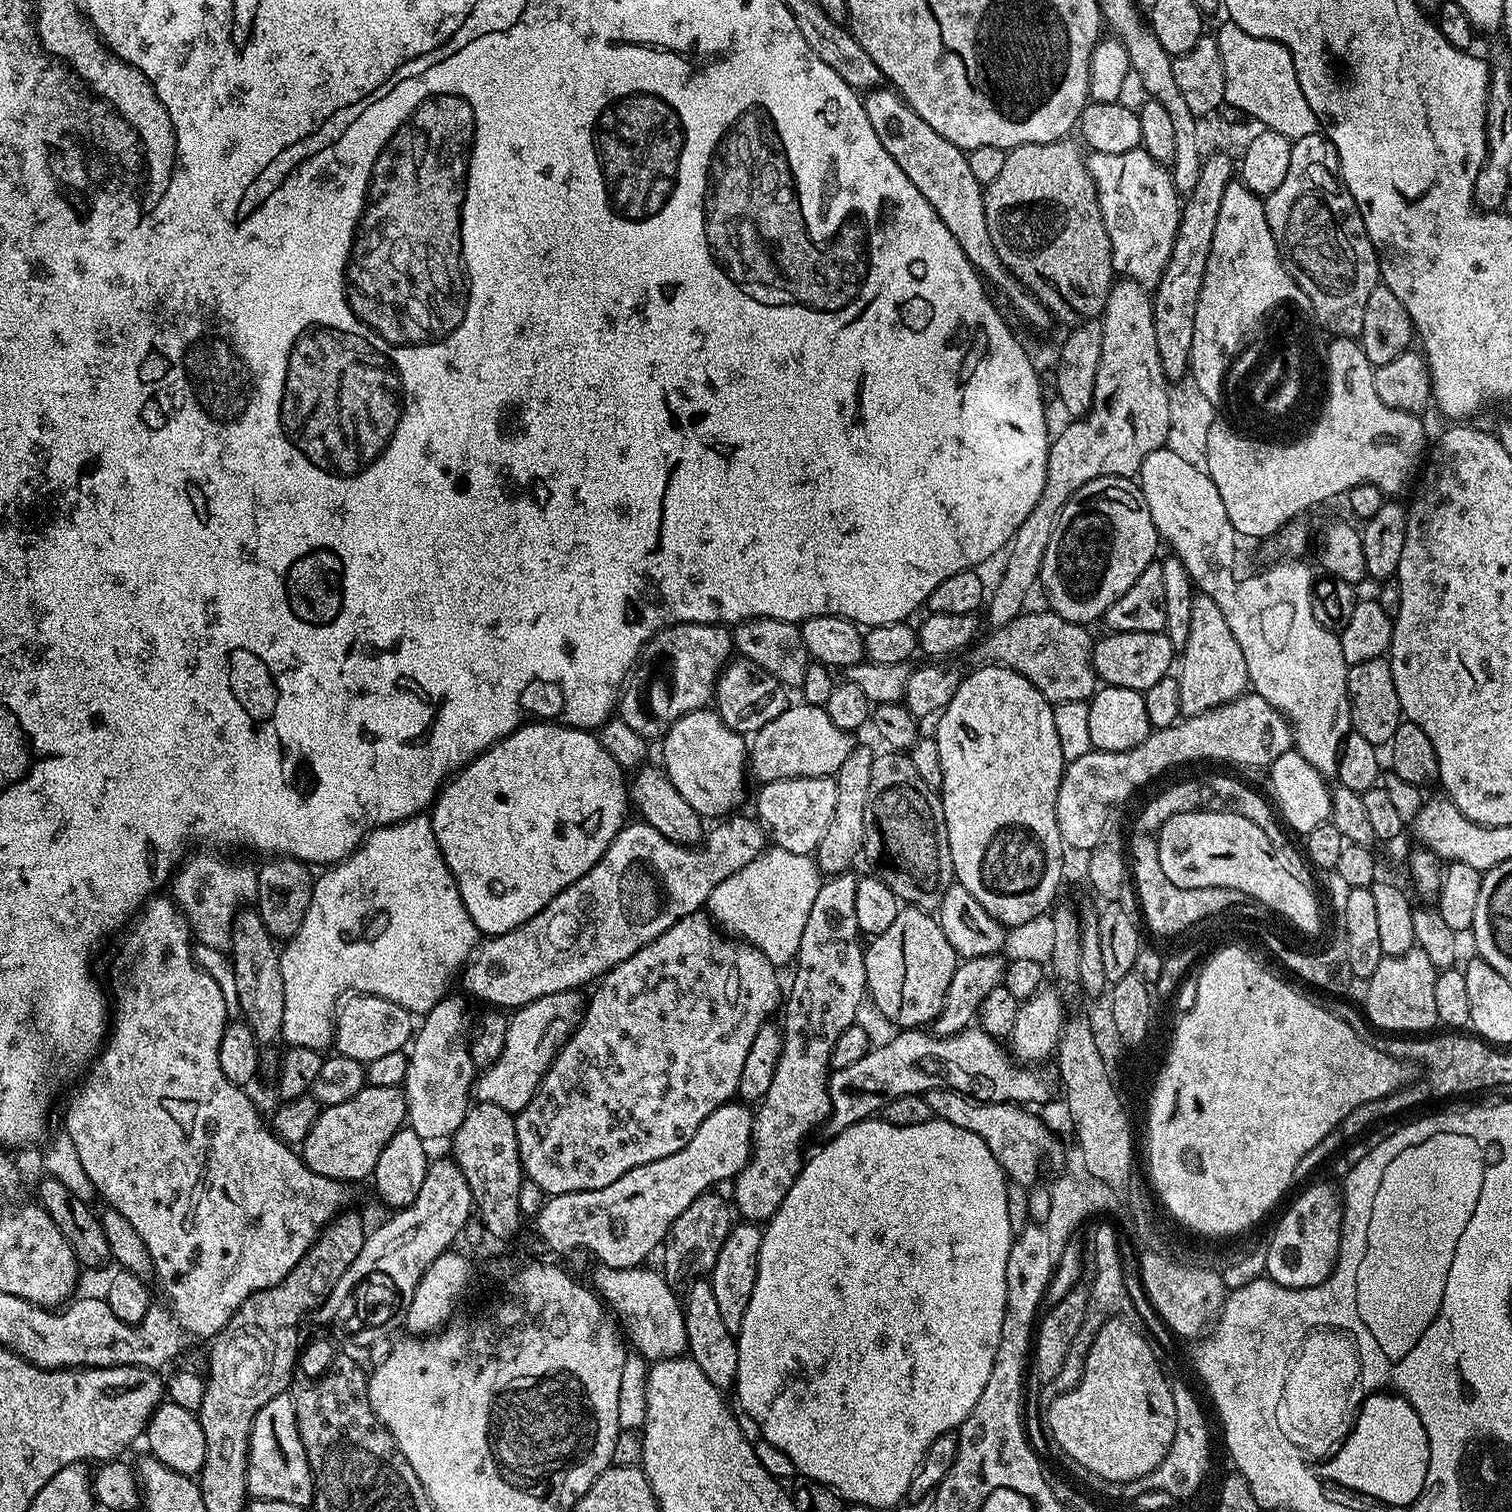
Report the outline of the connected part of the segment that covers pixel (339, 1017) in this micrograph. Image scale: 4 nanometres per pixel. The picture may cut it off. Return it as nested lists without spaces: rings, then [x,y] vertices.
[[[367,993],[345,995],[337,1003],[334,1012],[333,1039],[337,1053],[363,1064],[382,1058],[383,1055],[403,1051],[414,1035],[413,1013],[381,996]]]

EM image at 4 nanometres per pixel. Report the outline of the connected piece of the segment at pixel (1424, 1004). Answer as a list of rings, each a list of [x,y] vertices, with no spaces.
[[[1411,948],[1409,952],[1401,956],[1383,956],[1378,962],[1377,968],[1374,969],[1372,977],[1366,981],[1365,988],[1368,989],[1364,992],[1362,1011],[1368,1023],[1372,1025],[1373,1029],[1383,1030],[1388,1034],[1424,1034],[1432,1030],[1427,1030],[1427,1028],[1437,1027],[1438,1010],[1434,1003],[1434,982],[1437,971],[1434,962],[1430,962],[1430,958],[1426,958],[1426,954],[1421,948]]]

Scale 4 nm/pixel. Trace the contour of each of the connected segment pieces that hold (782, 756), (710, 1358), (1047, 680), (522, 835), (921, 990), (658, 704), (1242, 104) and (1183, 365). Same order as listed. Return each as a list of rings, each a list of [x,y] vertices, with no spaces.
[[[803,702],[793,703],[784,709],[774,722],[766,722],[757,732],[751,733],[748,762],[751,775],[757,776],[760,784],[775,780],[793,780],[799,776],[830,776],[850,758],[854,747],[853,733],[838,730],[830,722],[830,714],[824,707]]]
[[[701,1278],[687,1285],[682,1296],[684,1321],[686,1322],[686,1338],[688,1339],[687,1355],[698,1362],[698,1370],[710,1378],[715,1388],[728,1390],[736,1383],[738,1374],[738,1350],[736,1336],[726,1330],[726,1322],[722,1322],[722,1314],[718,1311],[718,1301],[714,1299],[711,1283]]]
[[[1051,610],[1043,611],[1025,611],[1006,626],[991,629],[989,636],[971,647],[973,665],[998,664],[1022,674],[1054,706],[1091,700],[1098,687],[1092,665],[1094,636],[1083,624],[1070,622]]]
[[[525,722],[518,730],[514,730],[506,738],[502,738],[494,746],[490,746],[478,758],[474,758],[459,772],[455,773],[445,783],[442,791],[436,796],[436,802],[431,809],[432,828],[436,832],[436,841],[444,855],[444,861],[454,874],[458,890],[462,894],[462,902],[466,906],[466,914],[474,922],[481,934],[485,937],[501,936],[518,926],[522,926],[534,914],[548,907],[566,886],[578,882],[582,874],[589,872],[606,854],[606,846],[610,846],[612,839],[617,836],[626,823],[624,815],[630,812],[630,784],[626,779],[625,769],[604,749],[597,737],[591,731],[583,728],[569,728],[555,722]]]
[[[904,906],[889,928],[867,941],[864,961],[867,995],[876,1003],[877,1010],[890,1023],[897,1024],[897,1029],[920,1030],[931,1025],[942,1010],[946,986],[954,978],[958,957],[931,911]]]
[[[676,624],[654,633],[621,691],[618,717],[646,741],[659,741],[678,718],[713,699],[716,679],[733,656],[732,634],[723,624]]]
[[[1224,22],[1220,29],[1215,29],[1214,35],[1218,42],[1218,54],[1222,54],[1222,70],[1226,78],[1225,105],[1244,110],[1248,118],[1261,120],[1264,128],[1274,130],[1293,142],[1318,131],[1320,123],[1314,110],[1310,110],[1310,102],[1306,102],[1306,94],[1302,94],[1298,86],[1298,74],[1294,70],[1292,55],[1286,46],[1282,46],[1277,40],[1246,34],[1246,30],[1231,22]]]
[[[1221,150],[1211,156],[1203,157],[1198,183],[1194,190],[1183,197],[1180,209],[1180,221],[1174,238],[1174,246],[1170,250],[1170,256],[1166,262],[1166,268],[1162,270],[1160,281],[1151,293],[1152,313],[1154,314],[1154,338],[1158,344],[1158,358],[1162,362],[1164,377],[1169,382],[1176,382],[1189,375],[1188,359],[1192,349],[1194,338],[1194,310],[1198,306],[1198,294],[1204,285],[1206,274],[1206,262],[1212,253],[1212,238],[1214,236],[1214,225],[1218,222],[1218,206],[1222,204],[1222,194],[1226,192],[1226,186],[1234,178],[1234,160],[1227,156],[1227,151]]]

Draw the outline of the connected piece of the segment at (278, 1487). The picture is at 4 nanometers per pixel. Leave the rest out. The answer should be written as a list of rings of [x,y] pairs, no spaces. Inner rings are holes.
[[[291,1395],[275,1396],[262,1406],[260,1415],[254,1418],[252,1434],[248,1437],[248,1458],[246,1471],[248,1474],[248,1495],[256,1498],[260,1492],[260,1464],[276,1479],[276,1485],[266,1492],[267,1499],[281,1500],[298,1504],[308,1502],[314,1496],[312,1471],[308,1469],[306,1450],[302,1446],[302,1438],[296,1429],[296,1401]],[[264,1432],[268,1433],[264,1433]],[[264,1443],[268,1445],[264,1448]],[[264,1448],[264,1452],[262,1451]]]

